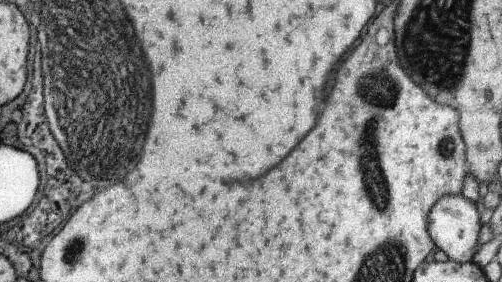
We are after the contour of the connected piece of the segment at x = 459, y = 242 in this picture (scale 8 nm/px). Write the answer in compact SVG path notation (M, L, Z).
M445 194L433 202L426 217L426 230L437 250L443 251L449 260L464 264L470 261L480 246L477 233L480 228L479 213L475 202L461 194Z

